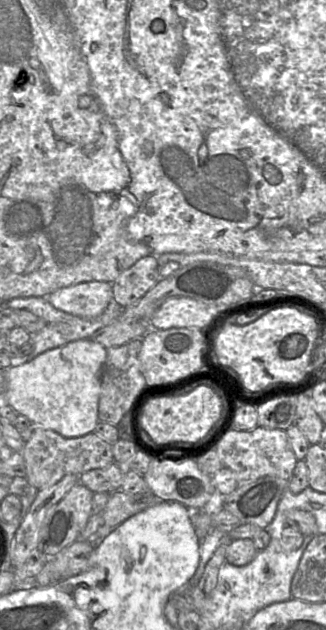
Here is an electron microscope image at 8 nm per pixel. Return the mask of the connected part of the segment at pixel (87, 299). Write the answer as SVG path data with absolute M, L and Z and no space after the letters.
M90 281L61 288L47 297L56 309L82 318L101 315L113 299L109 282Z

